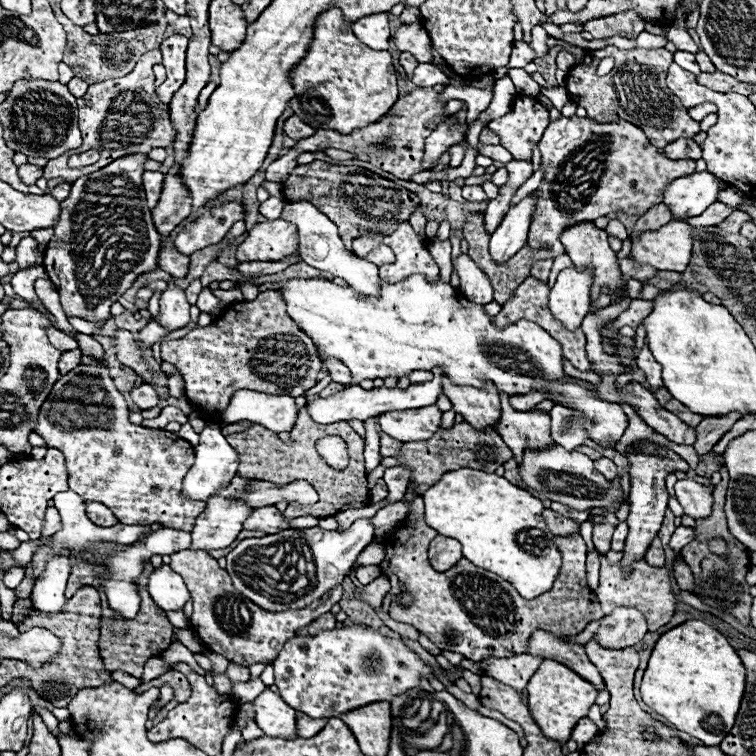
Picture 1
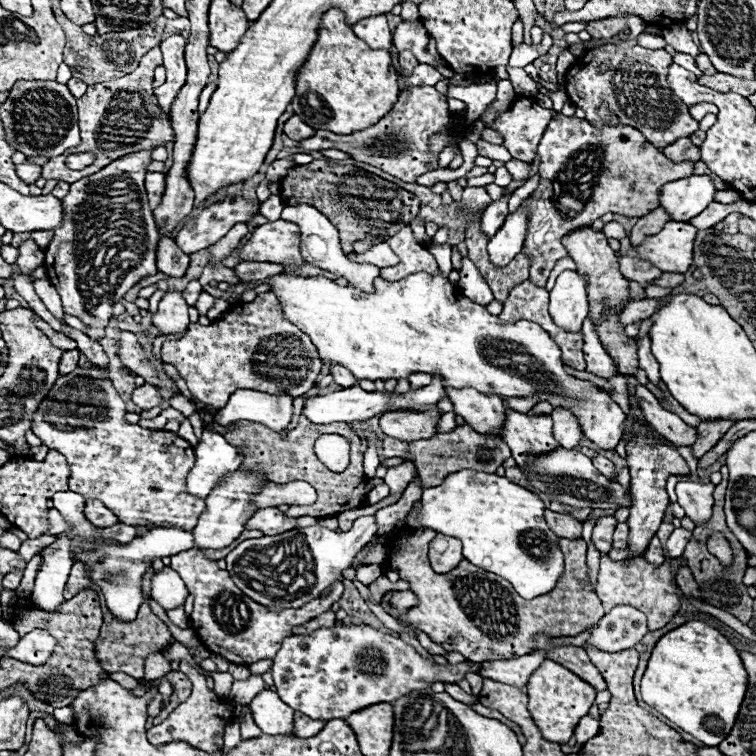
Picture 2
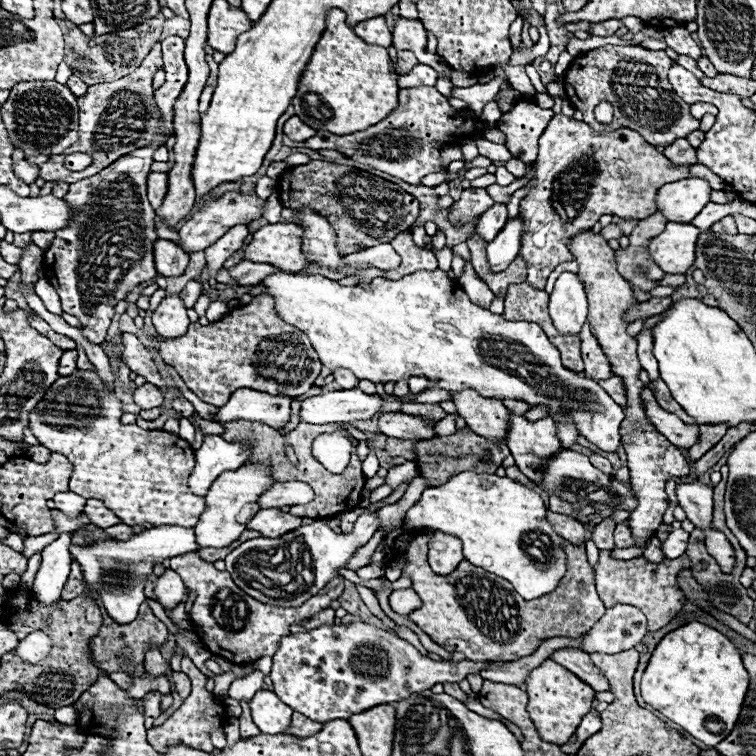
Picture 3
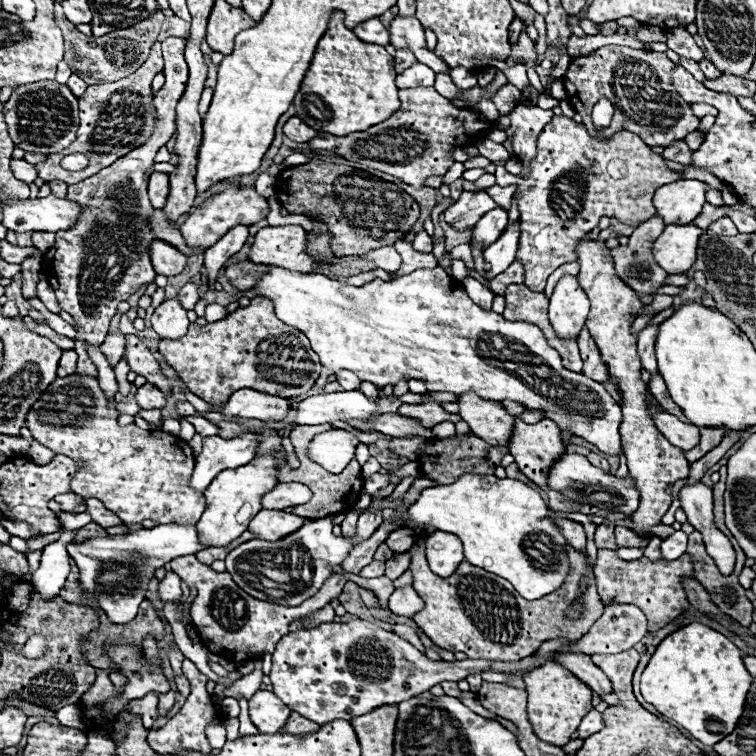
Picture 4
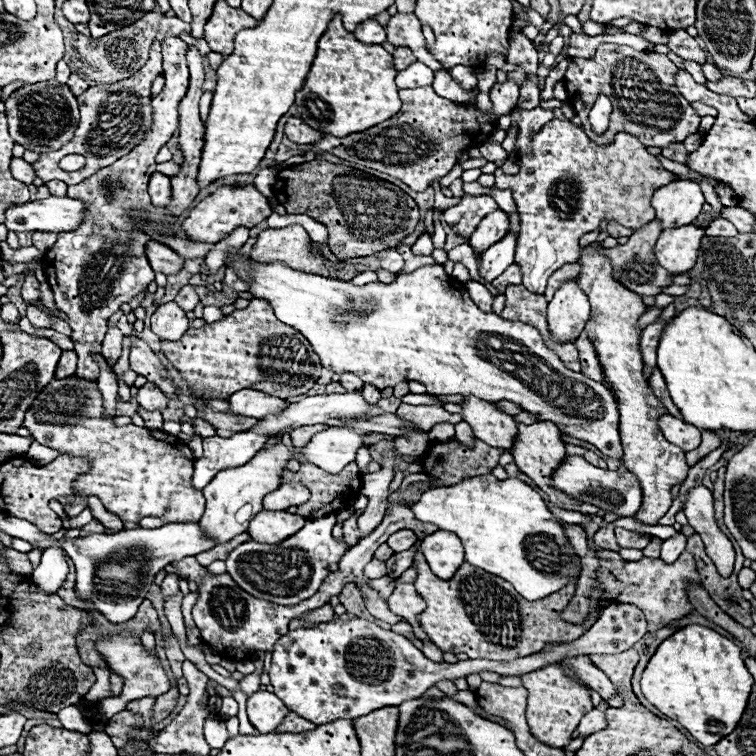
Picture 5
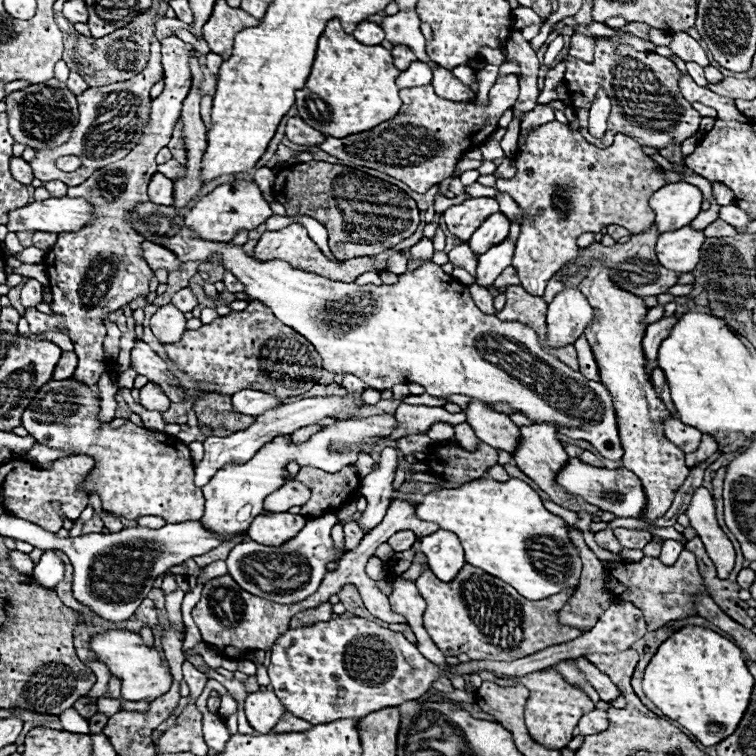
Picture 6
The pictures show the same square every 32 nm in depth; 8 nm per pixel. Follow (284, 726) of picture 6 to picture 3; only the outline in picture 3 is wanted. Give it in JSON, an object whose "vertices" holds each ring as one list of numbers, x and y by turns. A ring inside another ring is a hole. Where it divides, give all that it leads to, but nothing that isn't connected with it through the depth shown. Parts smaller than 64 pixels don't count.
{"vertices":[[294,712,294,716,292,716,292,724,290,724,290,728,288,728,288,734,306,738,306,736,312,736,314,732,320,732,322,726,324,726,324,724,314,722,314,720,302,716,300,712]]}

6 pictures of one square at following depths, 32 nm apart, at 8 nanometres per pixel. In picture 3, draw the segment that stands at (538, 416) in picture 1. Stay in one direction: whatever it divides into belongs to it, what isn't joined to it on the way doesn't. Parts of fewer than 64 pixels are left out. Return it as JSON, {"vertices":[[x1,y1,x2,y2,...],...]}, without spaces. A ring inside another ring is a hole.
{"vertices":[[510,414,506,444,516,466,534,482,542,480,538,464,542,464,546,456,562,450,562,444,558,444,558,438,554,436,554,420,550,416,530,422,524,416]]}

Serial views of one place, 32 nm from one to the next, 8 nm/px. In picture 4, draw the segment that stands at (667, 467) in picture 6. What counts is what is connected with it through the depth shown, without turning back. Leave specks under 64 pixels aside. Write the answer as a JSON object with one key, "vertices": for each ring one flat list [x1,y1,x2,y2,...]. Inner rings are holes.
{"vertices":[[586,236,578,240,576,244,576,254,578,254,578,264,580,264,580,274,578,280,584,288,584,292,590,298,590,314,586,320,586,326,592,334,592,338,596,340,604,362,608,364,608,372,610,378,616,378,624,396,624,404,622,404,622,424,620,424,620,436,622,436,622,448,628,460,628,470,630,476,636,482,636,490,640,492,640,506,636,508,636,512,630,516,632,524,634,524,634,532,638,538,650,538,652,534,648,532,648,528,658,526,662,516,666,514,672,498,666,494,668,484,682,480,688,476,688,460,684,458,684,452,676,446,672,446,660,432,658,428,654,428,654,420,650,420,648,414,648,400,646,400,646,392,648,392,648,384,644,384,640,380,640,372,642,372,642,364,638,360,638,352,636,352,636,334,630,334,630,324,632,314,640,312,642,302,638,300,636,292,632,288,628,288,614,270,614,260,610,258,610,248,606,246,604,240,596,238,596,240,588,240]]}

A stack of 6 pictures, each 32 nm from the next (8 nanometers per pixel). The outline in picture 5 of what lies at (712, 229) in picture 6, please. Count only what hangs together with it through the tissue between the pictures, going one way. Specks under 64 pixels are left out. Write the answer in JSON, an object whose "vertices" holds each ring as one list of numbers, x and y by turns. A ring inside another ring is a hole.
{"vertices":[[716,218,706,228,706,236,736,236,736,234,738,234,738,230,734,228,734,224,724,218]]}

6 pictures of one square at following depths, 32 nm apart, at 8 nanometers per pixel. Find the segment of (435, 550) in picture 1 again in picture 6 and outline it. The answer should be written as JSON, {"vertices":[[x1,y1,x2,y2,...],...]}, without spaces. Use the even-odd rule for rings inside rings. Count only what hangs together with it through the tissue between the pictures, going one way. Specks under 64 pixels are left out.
{"vertices":[[434,532,420,540,420,550,428,558,430,570,440,580,452,580,464,566,464,550,454,532]]}

